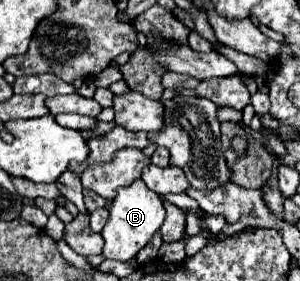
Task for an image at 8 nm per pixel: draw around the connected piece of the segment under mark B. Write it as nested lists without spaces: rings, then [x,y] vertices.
[[[136,179],[130,187],[120,187],[116,199],[112,201],[110,209],[110,219],[106,227],[102,229],[104,237],[104,251],[102,255],[108,259],[118,259],[118,261],[128,261],[138,255],[138,251],[152,239],[152,235],[160,229],[164,223],[164,203],[162,197],[158,197],[154,191],[148,191],[144,179]]]

